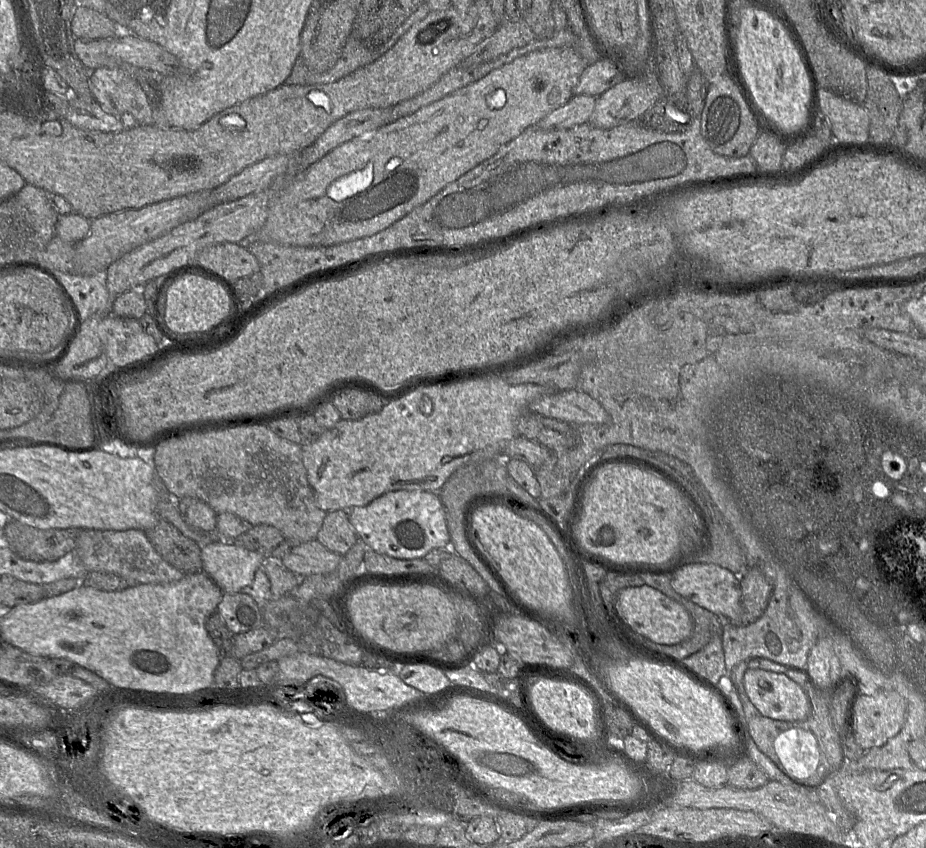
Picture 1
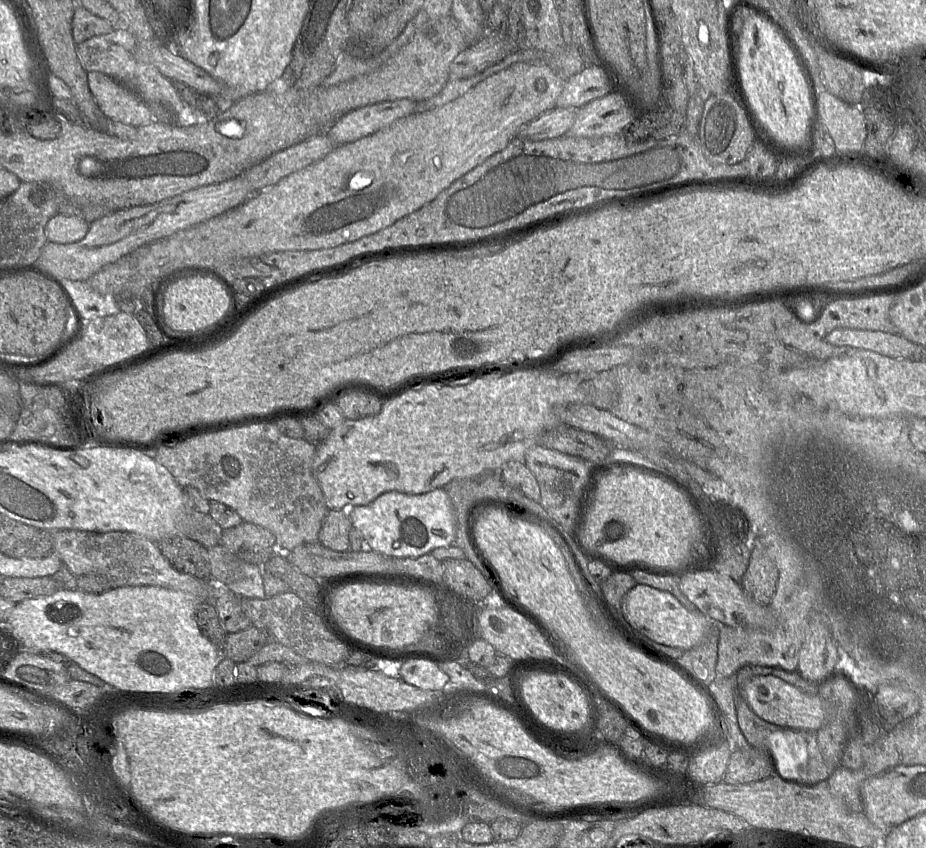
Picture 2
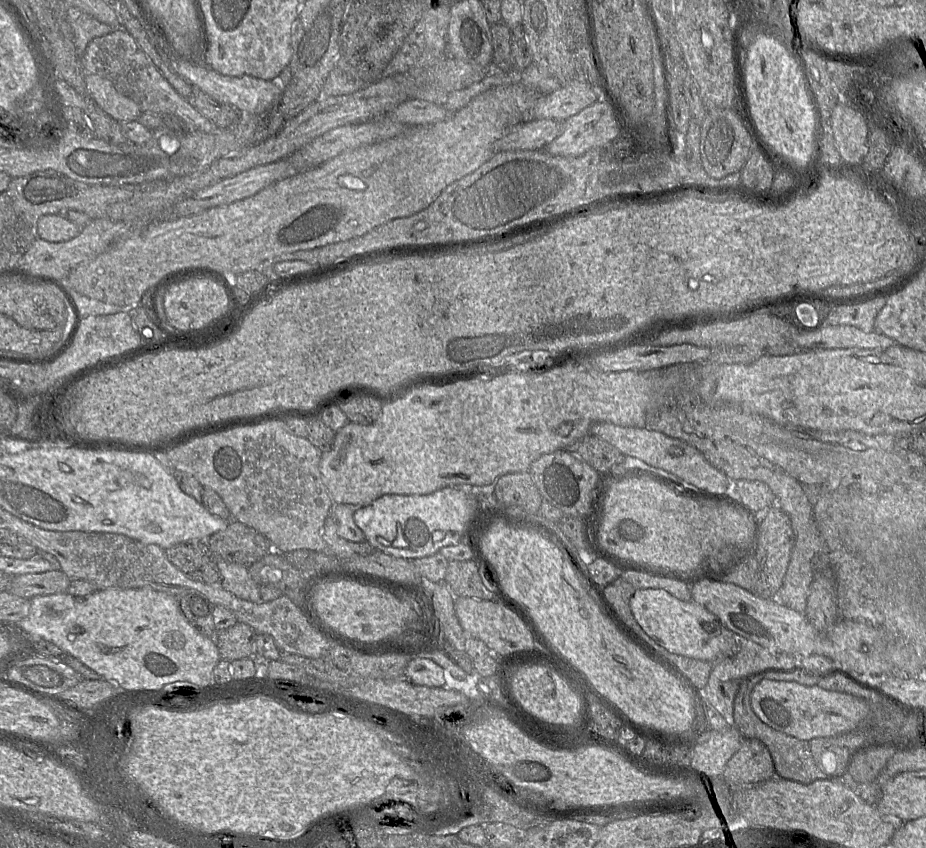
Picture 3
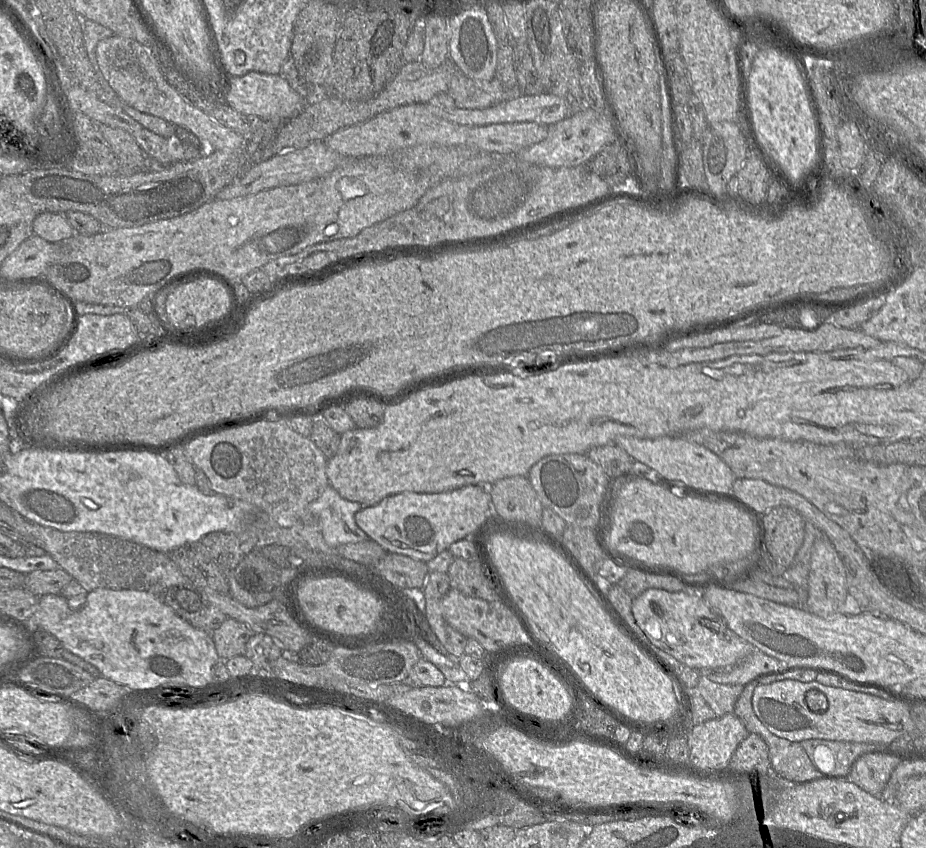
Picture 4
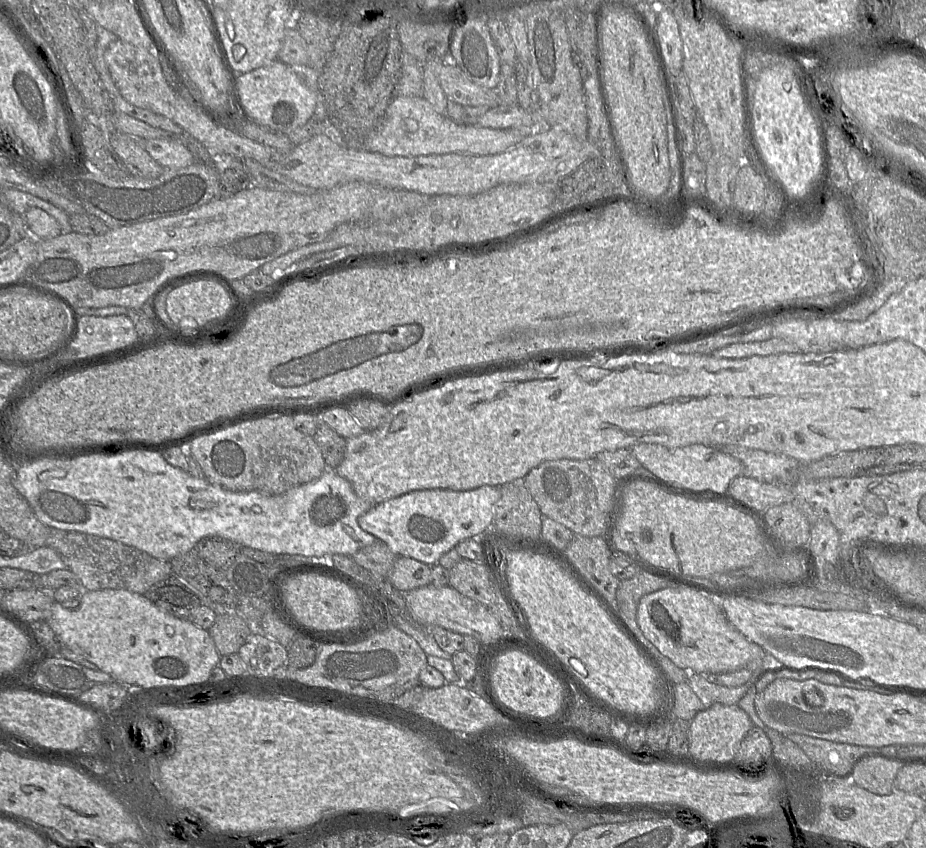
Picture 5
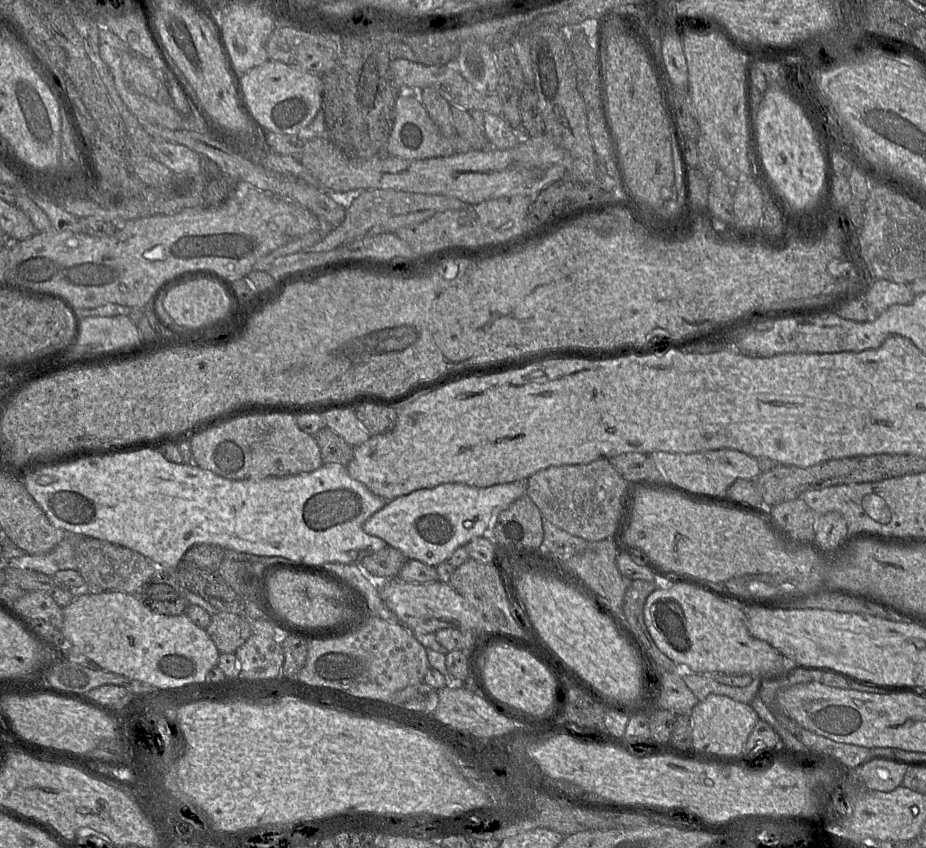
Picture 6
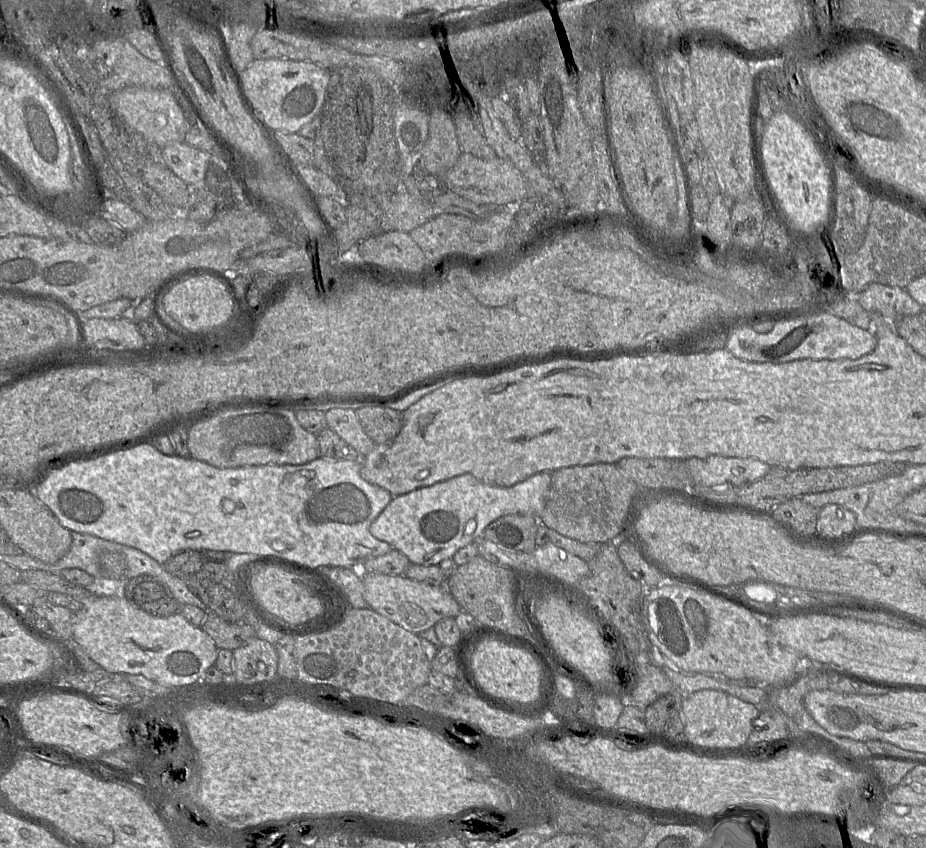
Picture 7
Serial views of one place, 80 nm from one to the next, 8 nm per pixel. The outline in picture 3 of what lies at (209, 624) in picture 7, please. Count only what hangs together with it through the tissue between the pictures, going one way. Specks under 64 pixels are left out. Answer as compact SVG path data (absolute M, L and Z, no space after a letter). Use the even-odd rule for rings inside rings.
M237 622L215 635L220 658L229 662L253 657L253 643L257 633L248 624Z

